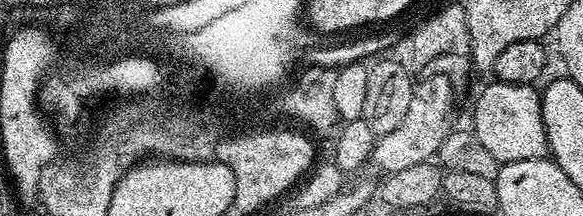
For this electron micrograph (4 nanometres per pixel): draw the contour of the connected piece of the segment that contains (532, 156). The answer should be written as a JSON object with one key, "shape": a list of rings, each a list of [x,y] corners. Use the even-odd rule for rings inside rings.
{"shape":[[[493,83],[486,85],[484,93],[476,100],[471,130],[500,164],[545,159],[549,151],[542,122],[541,93],[531,84]]]}

